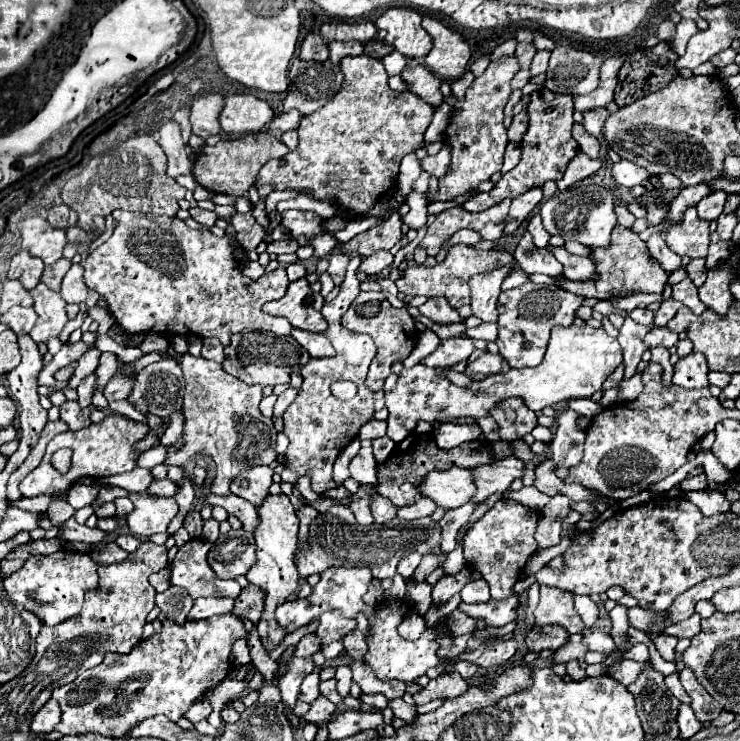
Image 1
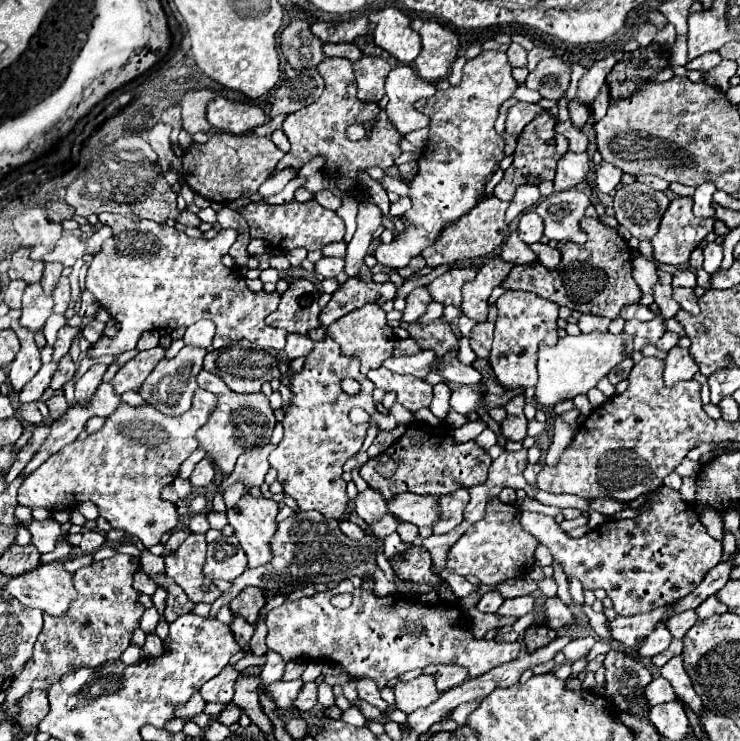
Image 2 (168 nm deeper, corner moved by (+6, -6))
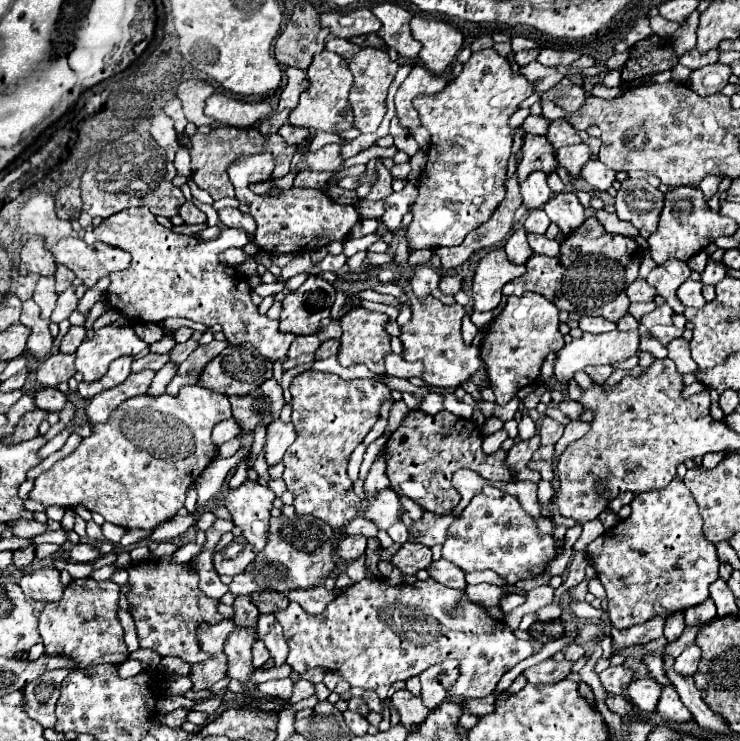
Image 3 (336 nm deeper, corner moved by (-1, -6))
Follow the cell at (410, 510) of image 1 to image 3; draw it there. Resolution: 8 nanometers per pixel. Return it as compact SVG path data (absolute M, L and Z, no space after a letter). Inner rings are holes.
M358 516L358 518L356 518L356 520L352 520L352 524L348 524L342 532L344 532L344 534L348 534L348 536L360 534L360 536L366 536L366 538L374 538L374 536L378 534L378 528L376 528L370 520L366 520L366 518Z

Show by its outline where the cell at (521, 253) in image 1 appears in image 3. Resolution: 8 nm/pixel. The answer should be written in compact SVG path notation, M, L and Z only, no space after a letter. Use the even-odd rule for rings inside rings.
M524 228L514 230L512 236L508 238L504 250L512 264L526 264L526 260L532 256L532 248L526 242L526 230Z

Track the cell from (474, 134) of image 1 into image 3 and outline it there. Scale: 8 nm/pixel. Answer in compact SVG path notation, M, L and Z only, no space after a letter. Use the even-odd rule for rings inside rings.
M496 50L474 52L472 58L464 64L458 78L448 84L438 94L424 94L412 100L414 108L420 114L422 126L430 132L432 144L428 148L428 164L420 176L418 200L412 204L414 220L408 226L408 240L412 250L432 248L432 246L458 246L468 232L488 222L494 208L500 206L506 192L506 170L512 150L512 130L508 126L510 116L520 108L520 102L532 94L532 86L520 74L516 74L508 60Z

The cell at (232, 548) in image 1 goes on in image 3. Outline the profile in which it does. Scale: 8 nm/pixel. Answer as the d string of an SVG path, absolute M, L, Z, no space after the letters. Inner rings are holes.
M238 536L224 550L214 554L214 568L218 574L236 576L244 572L244 568L254 560L254 556L256 554L252 552L252 546L248 544L248 540L244 536Z

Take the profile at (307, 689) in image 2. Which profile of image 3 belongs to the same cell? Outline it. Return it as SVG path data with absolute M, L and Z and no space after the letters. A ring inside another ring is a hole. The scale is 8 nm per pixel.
M296 680L294 682L294 688L292 688L292 698L290 698L290 704L296 704L300 702L302 698L308 698L314 694L314 686L308 682L308 680Z

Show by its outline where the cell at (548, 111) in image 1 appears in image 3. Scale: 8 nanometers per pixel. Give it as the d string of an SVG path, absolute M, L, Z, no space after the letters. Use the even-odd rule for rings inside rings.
M526 134L524 144L522 144L522 162L518 168L518 182L524 182L526 176L534 170L542 170L550 174L556 170L556 166L558 162L554 156L554 148L546 140L546 136Z

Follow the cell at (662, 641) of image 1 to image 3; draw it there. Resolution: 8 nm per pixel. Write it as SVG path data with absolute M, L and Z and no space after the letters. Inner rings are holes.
M676 612L676 614L668 616L666 626L664 626L664 636L666 636L666 640L668 640L668 642L674 642L674 640L684 632L684 628L686 628L686 624L684 624L682 612Z

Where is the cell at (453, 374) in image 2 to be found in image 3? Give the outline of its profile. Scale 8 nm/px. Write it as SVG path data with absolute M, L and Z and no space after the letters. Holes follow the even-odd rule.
M400 278L396 282L402 292L408 296L408 302L412 306L412 318L400 328L400 340L402 340L402 358L416 362L420 360L424 364L424 372L422 372L422 380L426 386L436 386L436 388L444 388L444 390L454 390L458 388L462 382L466 382L480 366L480 350L476 346L468 346L464 344L462 336L460 336L460 322L462 316L466 314L466 310L460 304L444 304L434 296L426 296L426 300L416 300L416 296L412 296L412 286L408 278Z

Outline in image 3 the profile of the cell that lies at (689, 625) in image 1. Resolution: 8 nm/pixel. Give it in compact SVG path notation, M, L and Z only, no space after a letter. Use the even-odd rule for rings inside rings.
M708 598L706 602L702 602L702 604L698 604L698 606L692 606L692 608L684 610L684 616L686 616L686 626L704 624L704 622L716 618L716 606L714 606L714 602Z

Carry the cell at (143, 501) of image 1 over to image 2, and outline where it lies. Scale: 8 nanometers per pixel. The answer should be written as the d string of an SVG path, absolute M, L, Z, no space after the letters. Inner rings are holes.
M201 388L195 390L193 406L189 408L189 412L175 418L161 414L149 404L143 404L141 408L131 408L129 404L121 402L117 410L107 418L101 430L89 434L83 442L75 440L67 444L49 460L45 460L33 474L29 474L19 488L17 500L21 506L45 510L73 510L77 504L91 500L99 508L99 516L111 522L113 528L121 528L129 534L139 536L143 546L151 548L153 544L161 542L163 532L173 530L179 522L177 506L167 500L161 500L161 488L175 480L181 462L199 446L195 432L207 422L207 416L213 412L213 408L215 396Z

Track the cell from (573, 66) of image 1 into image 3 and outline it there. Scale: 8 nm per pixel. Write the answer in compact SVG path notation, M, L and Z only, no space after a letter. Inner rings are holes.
M532 62L532 64L522 66L520 68L520 74L532 84L532 88L538 94L544 94L546 90L550 90L552 86L556 86L562 80L562 74L560 72L556 72L554 68L542 66L540 62Z

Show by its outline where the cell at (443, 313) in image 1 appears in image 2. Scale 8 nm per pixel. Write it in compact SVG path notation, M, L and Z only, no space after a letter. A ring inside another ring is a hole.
M415 288L415 290L407 296L407 306L405 306L405 310L403 310L403 320L405 320L405 322L417 322L417 320L425 314L425 310L427 310L427 306L429 306L431 300L433 300L433 298L431 298L431 294L427 292L427 288Z

